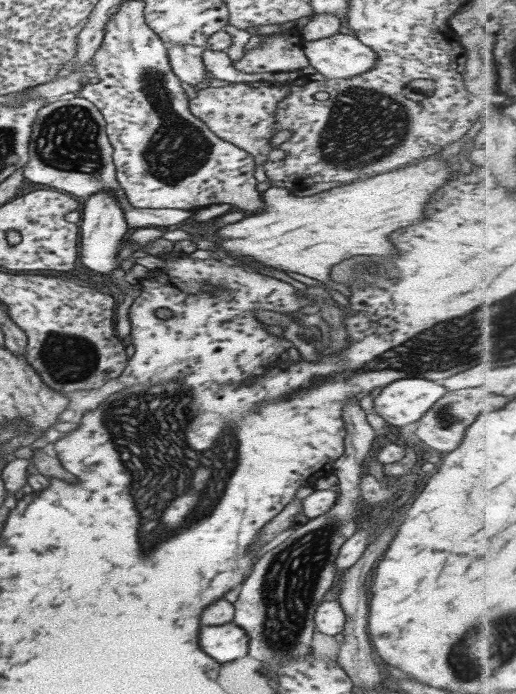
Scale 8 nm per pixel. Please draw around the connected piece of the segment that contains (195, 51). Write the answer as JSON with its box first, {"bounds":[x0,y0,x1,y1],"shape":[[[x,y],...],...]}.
{"bounds":[167,44,208,86],"shape":[[[171,44],[167,46],[167,58],[172,73],[180,82],[194,86],[206,81],[208,74],[202,63],[204,47],[189,44]]]}

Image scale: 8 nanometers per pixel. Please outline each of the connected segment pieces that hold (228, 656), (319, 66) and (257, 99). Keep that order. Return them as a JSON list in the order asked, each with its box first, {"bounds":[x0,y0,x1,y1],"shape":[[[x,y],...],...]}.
[{"bounds":[198,622,248,664],"shape":[[[232,622],[201,626],[198,630],[198,645],[211,659],[223,664],[247,655],[248,636]]]},{"bounds":[302,33,376,79],"shape":[[[335,33],[302,44],[308,65],[327,79],[349,79],[376,66],[376,54],[355,37]]]},{"bounds":[188,83,289,164],"shape":[[[233,83],[218,88],[196,90],[193,99],[188,100],[190,113],[207,125],[215,136],[225,142],[233,143],[241,150],[248,152],[254,164],[266,162],[267,153],[273,149],[269,140],[277,132],[274,128],[274,110],[276,104],[289,92],[288,83]]]}]

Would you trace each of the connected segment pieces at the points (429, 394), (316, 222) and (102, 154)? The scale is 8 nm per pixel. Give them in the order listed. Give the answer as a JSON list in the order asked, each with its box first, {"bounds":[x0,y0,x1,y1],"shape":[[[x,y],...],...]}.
[{"bounds":[373,378,445,430],"shape":[[[400,378],[384,386],[375,396],[373,412],[395,430],[419,421],[445,393],[445,388],[436,381]]]},{"bounds":[213,159,453,282],"shape":[[[426,159],[416,163],[413,166],[393,170],[381,176],[367,177],[352,183],[339,185],[331,189],[321,191],[310,196],[294,196],[286,188],[270,186],[261,193],[264,202],[264,209],[242,217],[239,221],[225,224],[215,231],[217,244],[216,250],[213,250],[217,257],[214,260],[233,264],[233,258],[244,258],[258,262],[263,266],[280,270],[281,272],[295,272],[301,276],[308,276],[313,280],[329,282],[329,269],[333,264],[353,256],[391,256],[393,246],[387,242],[387,234],[405,228],[409,224],[415,224],[421,220],[421,210],[431,196],[431,192],[449,178],[453,170],[449,168],[447,160]]]},{"bounds":[22,96,197,230],"shape":[[[75,96],[70,100],[54,99],[36,114],[28,140],[28,161],[22,175],[35,184],[45,184],[72,196],[89,196],[105,189],[119,203],[129,230],[141,227],[167,227],[191,218],[197,209],[135,208],[125,198],[112,163],[112,146],[106,137],[105,121],[95,105]]]}]

